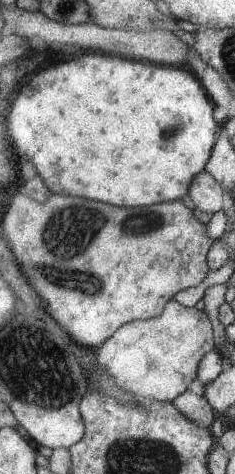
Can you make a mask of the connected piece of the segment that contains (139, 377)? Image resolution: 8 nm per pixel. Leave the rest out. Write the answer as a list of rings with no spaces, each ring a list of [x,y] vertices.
[[[173,300],[165,306],[164,314],[159,317],[126,323],[96,352],[100,370],[111,376],[126,392],[135,394],[145,402],[173,402],[187,391],[192,382],[197,381],[200,363],[215,347],[215,329],[209,314],[197,310],[195,306],[185,307]]]

